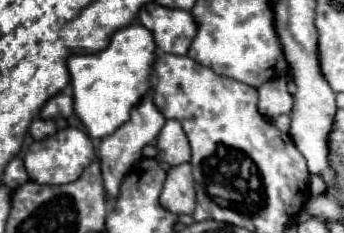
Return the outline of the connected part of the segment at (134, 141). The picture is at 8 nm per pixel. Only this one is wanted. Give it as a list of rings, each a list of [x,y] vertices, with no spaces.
[[[147,93],[143,97],[143,101],[131,111],[131,119],[121,125],[113,135],[105,137],[99,145],[99,159],[101,159],[101,173],[103,173],[103,187],[107,193],[107,199],[113,201],[115,197],[119,197],[119,185],[123,183],[123,177],[131,171],[131,165],[135,165],[135,161],[139,161],[143,157],[143,147],[151,145],[155,141],[155,137],[159,135],[161,127],[165,125],[163,115],[159,113],[159,109],[153,105],[151,101],[151,93]]]

